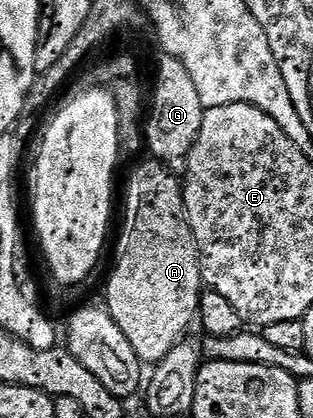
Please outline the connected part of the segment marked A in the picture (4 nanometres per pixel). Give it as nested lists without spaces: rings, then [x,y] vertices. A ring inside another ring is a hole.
[[[159,161],[137,162],[128,184],[124,187],[124,224],[120,227],[120,240],[116,243],[116,264],[108,279],[106,310],[112,320],[126,333],[126,341],[134,349],[141,364],[161,363],[176,344],[185,338],[191,323],[195,324],[200,310],[202,280],[200,277],[200,251],[194,233],[184,212],[182,183],[173,172]]]

